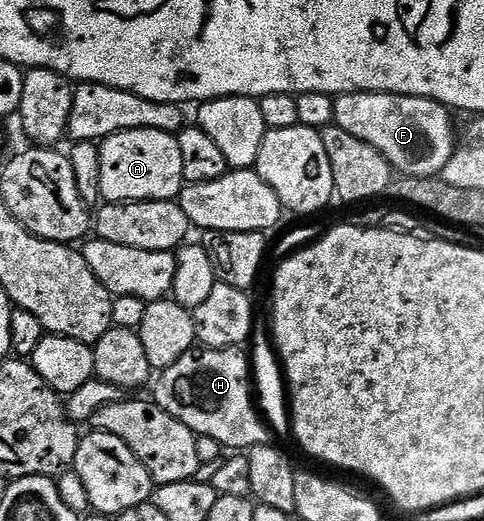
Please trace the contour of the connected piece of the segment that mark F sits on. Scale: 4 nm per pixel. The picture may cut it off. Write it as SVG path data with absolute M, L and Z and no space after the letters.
M353 92L352 94L339 96L334 101L334 123L340 126L340 130L348 130L348 134L360 138L360 142L368 142L368 146L380 150L380 154L384 154L384 158L390 164L391 169L406 178L412 176L416 178L434 178L442 173L444 166L448 166L448 158L452 158L456 147L456 141L454 141L454 124L450 121L450 116L452 116L451 109L445 108L442 104L437 104L435 100L420 98L419 96L393 96L387 92Z

